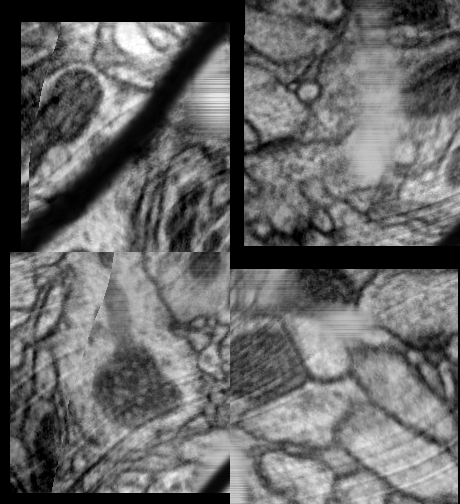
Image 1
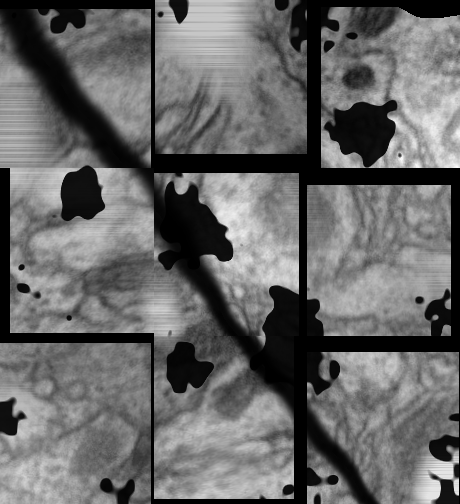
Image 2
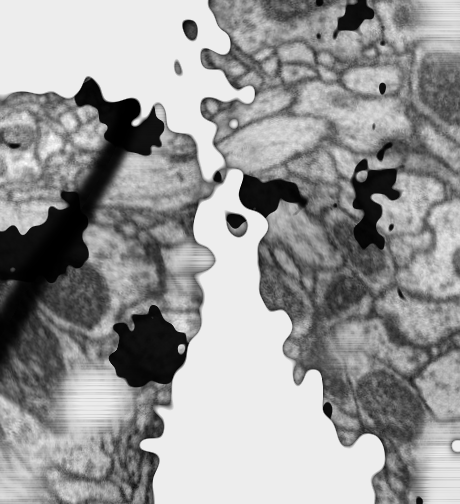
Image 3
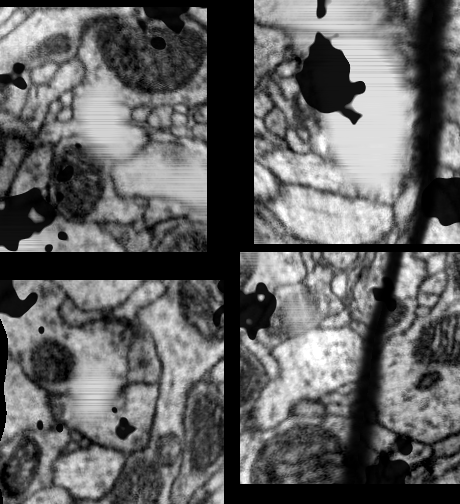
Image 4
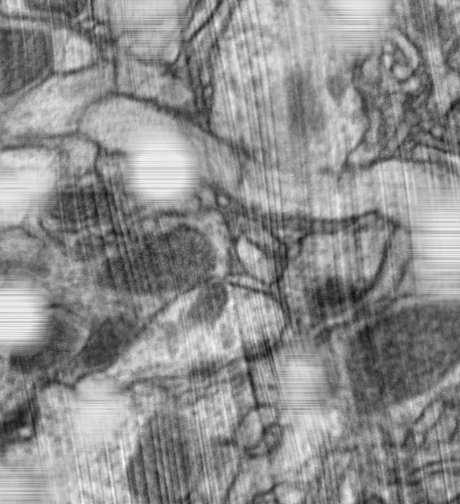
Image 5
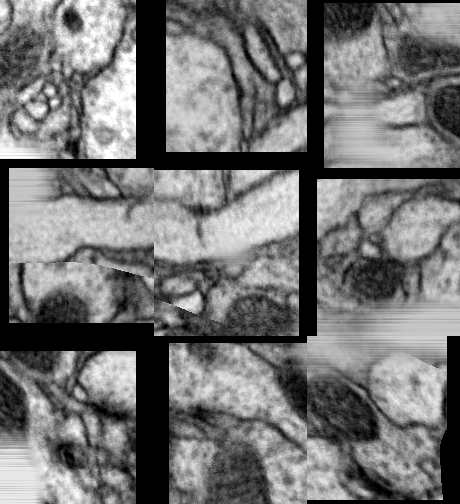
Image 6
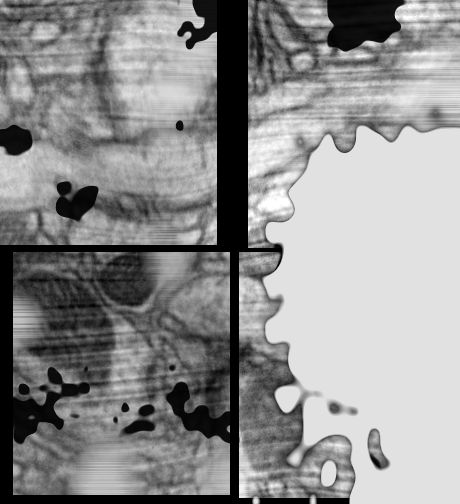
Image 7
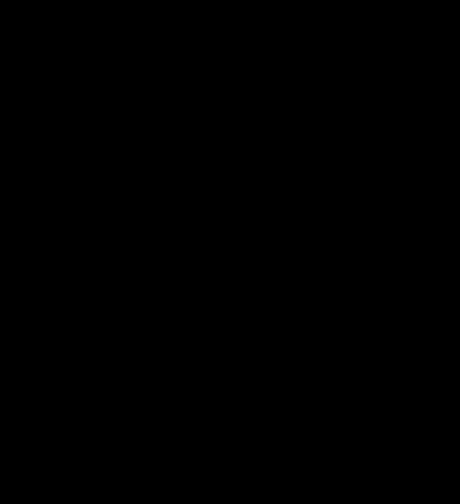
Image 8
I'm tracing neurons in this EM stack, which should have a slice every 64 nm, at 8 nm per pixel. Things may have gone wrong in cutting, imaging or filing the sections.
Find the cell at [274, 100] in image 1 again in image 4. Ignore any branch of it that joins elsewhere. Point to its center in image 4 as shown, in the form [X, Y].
[90, 473]

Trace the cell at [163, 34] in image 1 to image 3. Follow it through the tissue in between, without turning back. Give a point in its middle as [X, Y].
[173, 232]

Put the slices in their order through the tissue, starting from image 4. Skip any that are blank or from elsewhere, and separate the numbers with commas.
4, 7, 3, 6, 5, 2, 1

